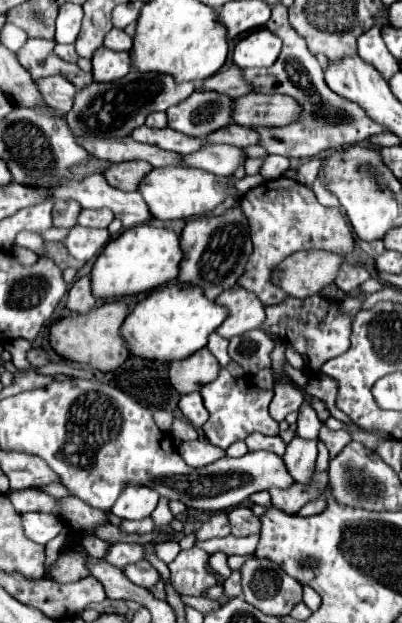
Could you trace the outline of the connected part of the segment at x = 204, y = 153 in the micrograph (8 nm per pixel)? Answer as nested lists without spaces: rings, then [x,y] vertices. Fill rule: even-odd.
[[[206,145],[192,155],[184,155],[188,167],[198,167],[214,175],[234,175],[234,171],[246,161],[244,149],[230,145]]]

